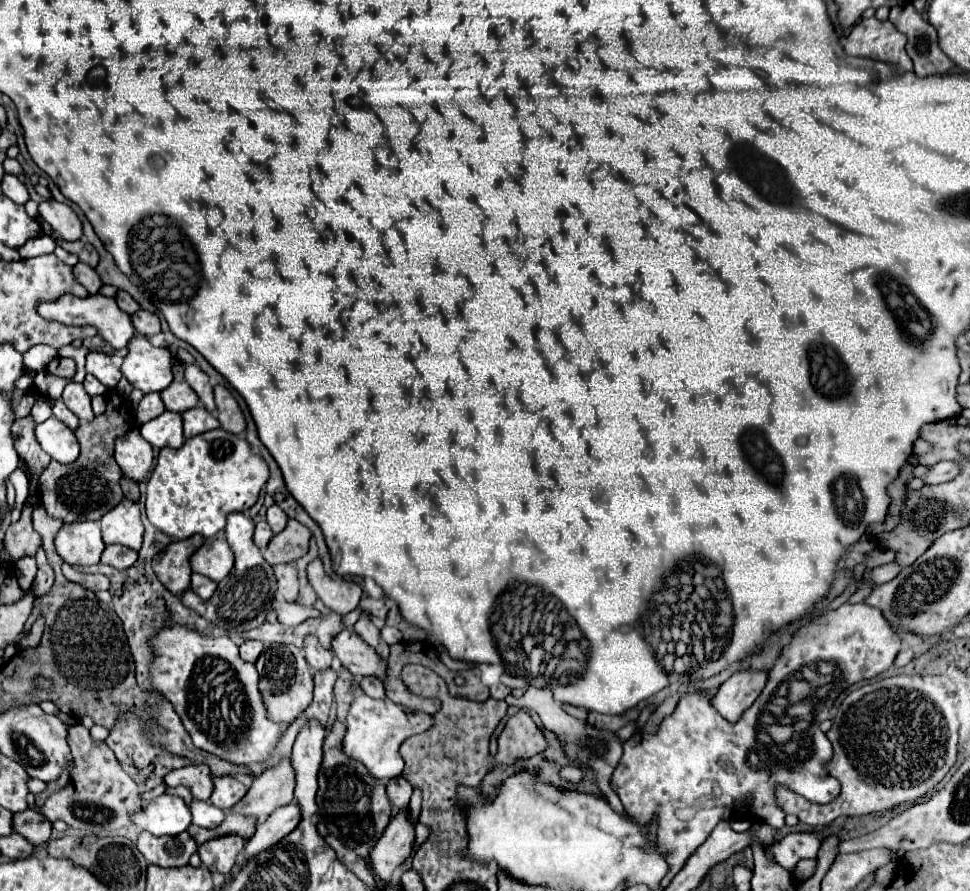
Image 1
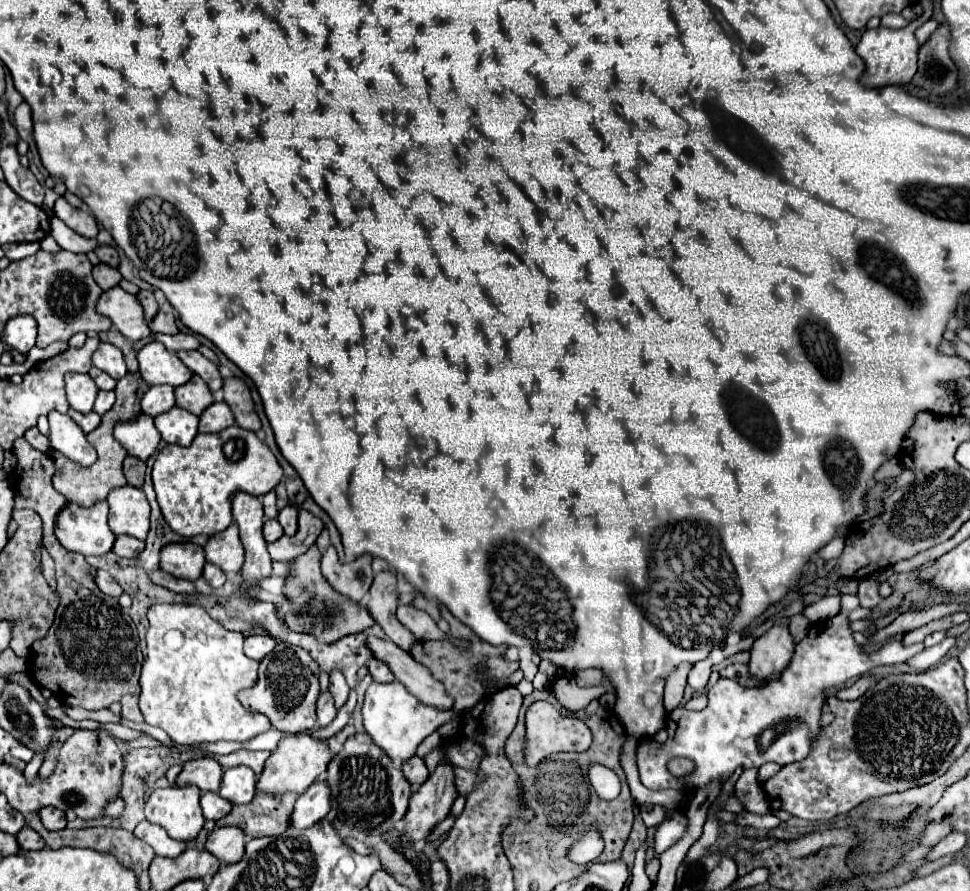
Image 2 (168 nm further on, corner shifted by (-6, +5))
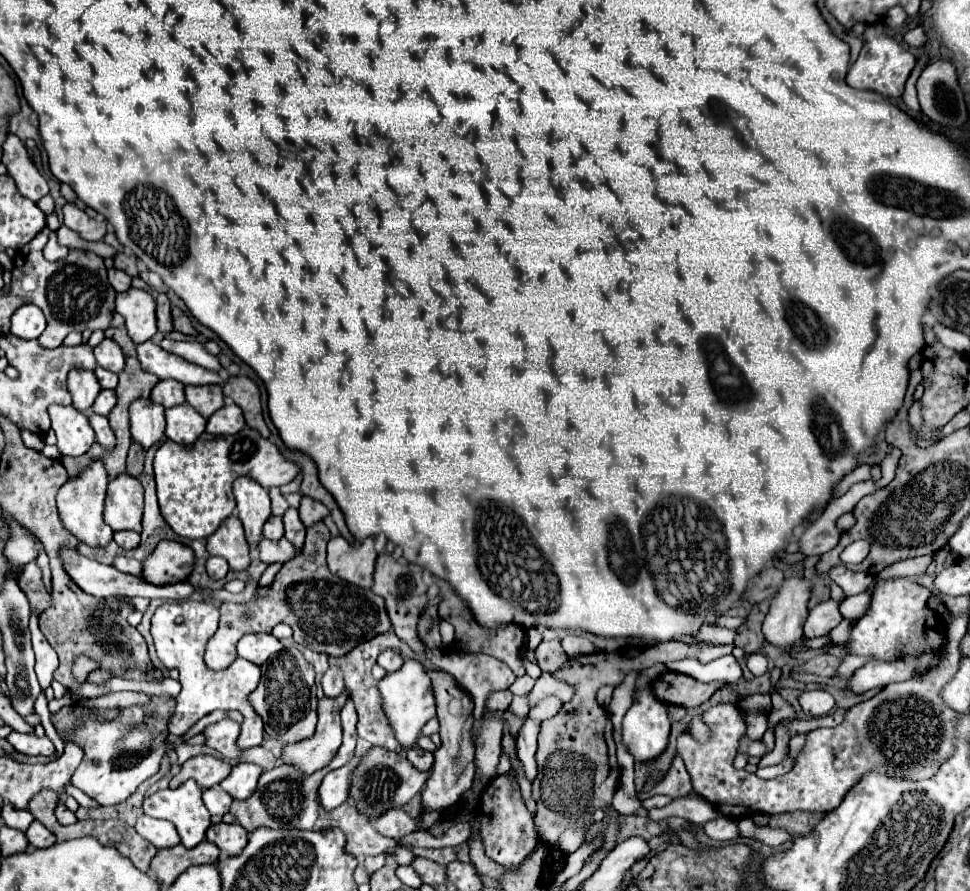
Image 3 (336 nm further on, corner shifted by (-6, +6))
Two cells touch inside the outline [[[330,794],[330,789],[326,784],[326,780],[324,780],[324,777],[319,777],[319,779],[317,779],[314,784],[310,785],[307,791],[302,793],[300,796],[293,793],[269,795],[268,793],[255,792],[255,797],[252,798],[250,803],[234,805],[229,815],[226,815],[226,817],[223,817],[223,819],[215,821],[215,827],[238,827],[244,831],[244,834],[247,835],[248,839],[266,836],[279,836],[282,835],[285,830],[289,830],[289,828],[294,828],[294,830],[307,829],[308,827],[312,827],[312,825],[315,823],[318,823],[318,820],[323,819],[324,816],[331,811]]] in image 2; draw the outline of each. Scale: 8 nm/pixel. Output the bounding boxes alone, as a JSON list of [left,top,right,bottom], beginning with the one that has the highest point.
[[289,777,331,829],[215,792,298,838]]

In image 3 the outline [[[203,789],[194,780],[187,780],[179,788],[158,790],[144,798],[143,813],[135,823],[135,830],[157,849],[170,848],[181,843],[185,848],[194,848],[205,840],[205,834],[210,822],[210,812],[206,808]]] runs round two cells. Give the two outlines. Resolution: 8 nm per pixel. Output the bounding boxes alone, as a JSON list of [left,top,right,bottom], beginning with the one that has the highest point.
[[143,780,210,848],[135,814,181,849]]

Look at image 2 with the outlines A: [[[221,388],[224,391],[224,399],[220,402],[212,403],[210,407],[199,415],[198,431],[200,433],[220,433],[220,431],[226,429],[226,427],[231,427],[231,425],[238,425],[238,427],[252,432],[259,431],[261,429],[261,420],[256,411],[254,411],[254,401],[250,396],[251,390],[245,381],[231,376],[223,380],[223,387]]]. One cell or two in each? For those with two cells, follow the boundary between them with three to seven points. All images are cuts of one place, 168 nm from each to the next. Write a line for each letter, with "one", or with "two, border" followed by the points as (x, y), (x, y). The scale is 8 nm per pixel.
A: two, border (224, 400), (233, 414), (235, 424)

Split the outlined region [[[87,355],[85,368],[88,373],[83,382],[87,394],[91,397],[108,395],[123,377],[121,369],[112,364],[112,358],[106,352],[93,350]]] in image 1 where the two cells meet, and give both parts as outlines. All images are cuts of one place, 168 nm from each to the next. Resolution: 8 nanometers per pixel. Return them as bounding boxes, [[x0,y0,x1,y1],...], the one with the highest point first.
[[85,351,123,390],[83,374,110,397]]

